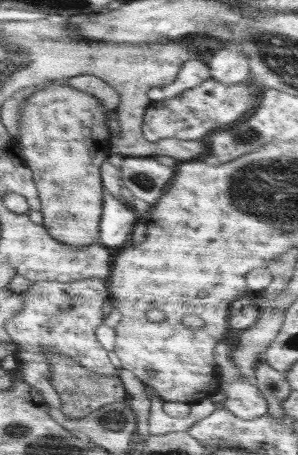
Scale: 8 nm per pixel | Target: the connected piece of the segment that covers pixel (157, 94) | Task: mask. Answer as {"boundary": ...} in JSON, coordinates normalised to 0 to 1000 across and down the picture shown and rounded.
{"boundary":[[[638,132],[617,138],[591,165],[584,180],[557,187],[530,187],[503,193],[493,204],[497,218],[544,222],[547,218],[604,209],[628,196],[644,196],[678,185],[691,171],[708,169],[708,152],[685,136]]]}

